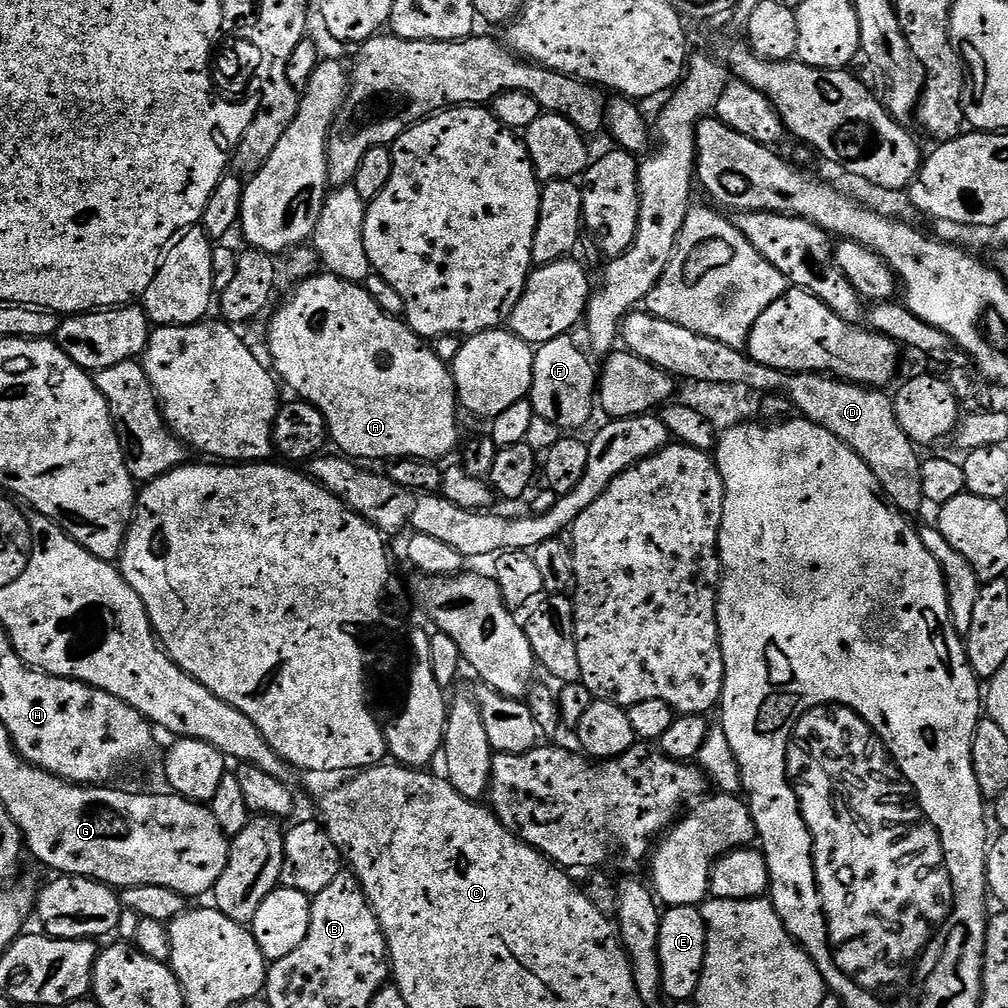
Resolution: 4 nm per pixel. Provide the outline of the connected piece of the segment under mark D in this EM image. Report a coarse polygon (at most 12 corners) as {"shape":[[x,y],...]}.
{"shape":[[647,310],[622,344],[684,382],[781,392],[909,514],[922,456],[887,391],[779,372]]}

